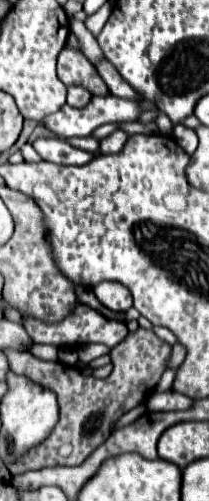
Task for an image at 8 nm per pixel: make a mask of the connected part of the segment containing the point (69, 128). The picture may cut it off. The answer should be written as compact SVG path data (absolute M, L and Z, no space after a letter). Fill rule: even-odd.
M108 95L108 97L92 97L92 101L82 109L64 105L56 113L44 117L42 125L48 131L56 133L56 137L60 139L88 137L96 127L104 123L136 121L140 113L142 113L140 101Z

